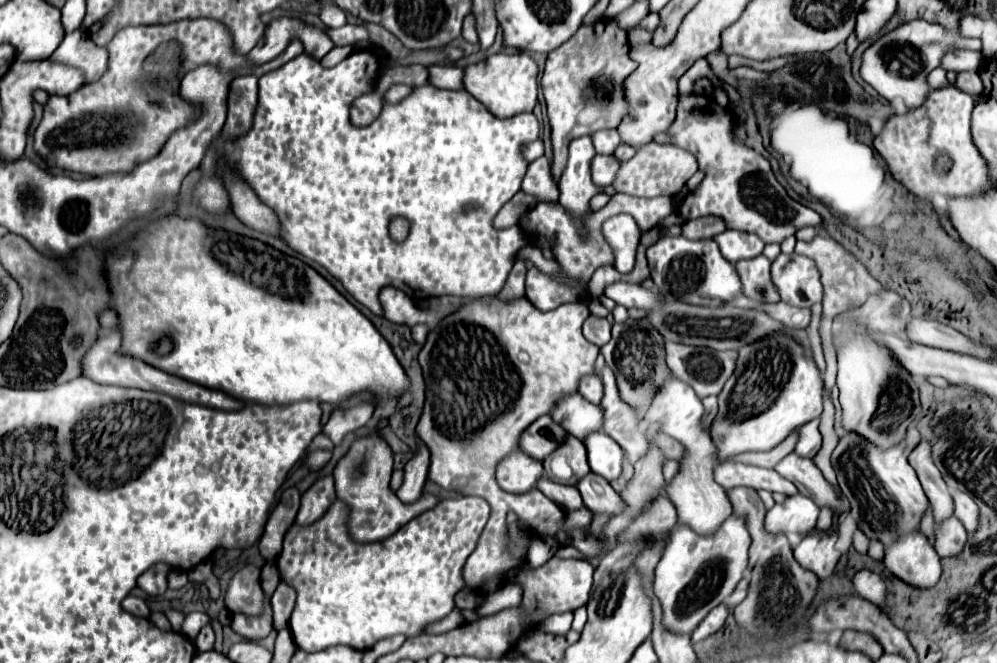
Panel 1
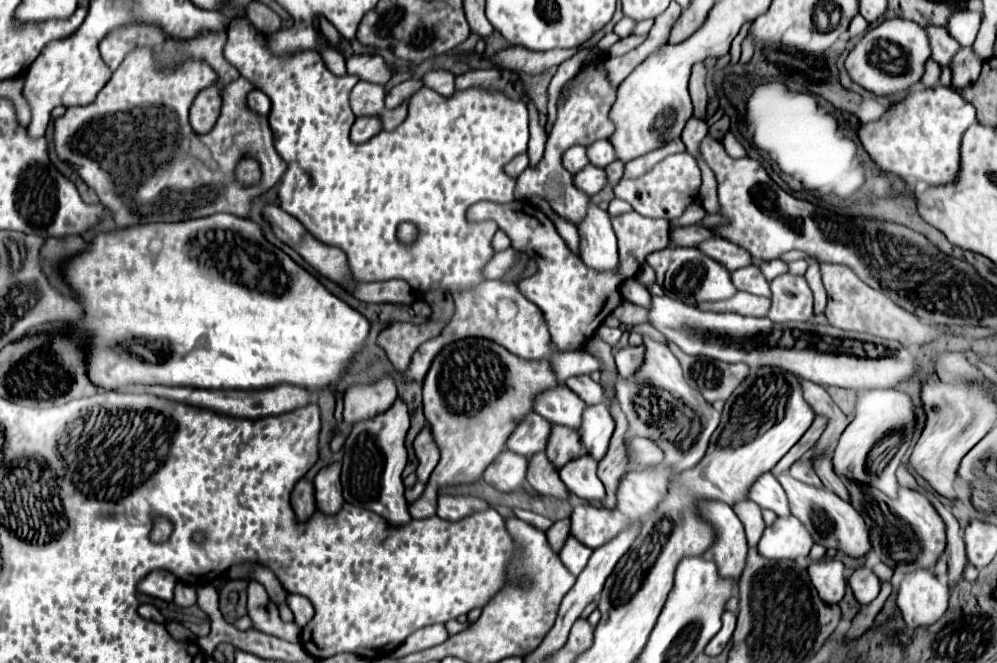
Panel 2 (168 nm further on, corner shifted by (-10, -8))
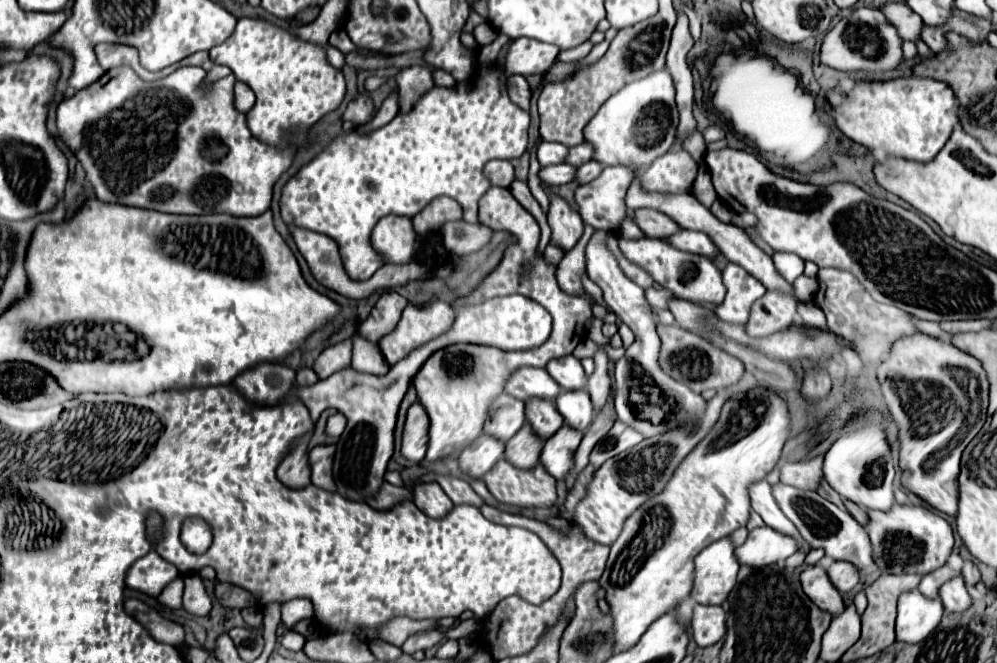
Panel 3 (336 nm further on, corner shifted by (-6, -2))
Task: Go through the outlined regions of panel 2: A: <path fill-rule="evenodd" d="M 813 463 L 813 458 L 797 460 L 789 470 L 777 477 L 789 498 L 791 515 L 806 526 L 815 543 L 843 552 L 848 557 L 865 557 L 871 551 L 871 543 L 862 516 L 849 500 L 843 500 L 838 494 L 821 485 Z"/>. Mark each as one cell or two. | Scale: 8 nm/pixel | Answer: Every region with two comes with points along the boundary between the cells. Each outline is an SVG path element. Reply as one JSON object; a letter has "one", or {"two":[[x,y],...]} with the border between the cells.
{"A":{"two":[[786,472],[802,481],[821,485]]}}

